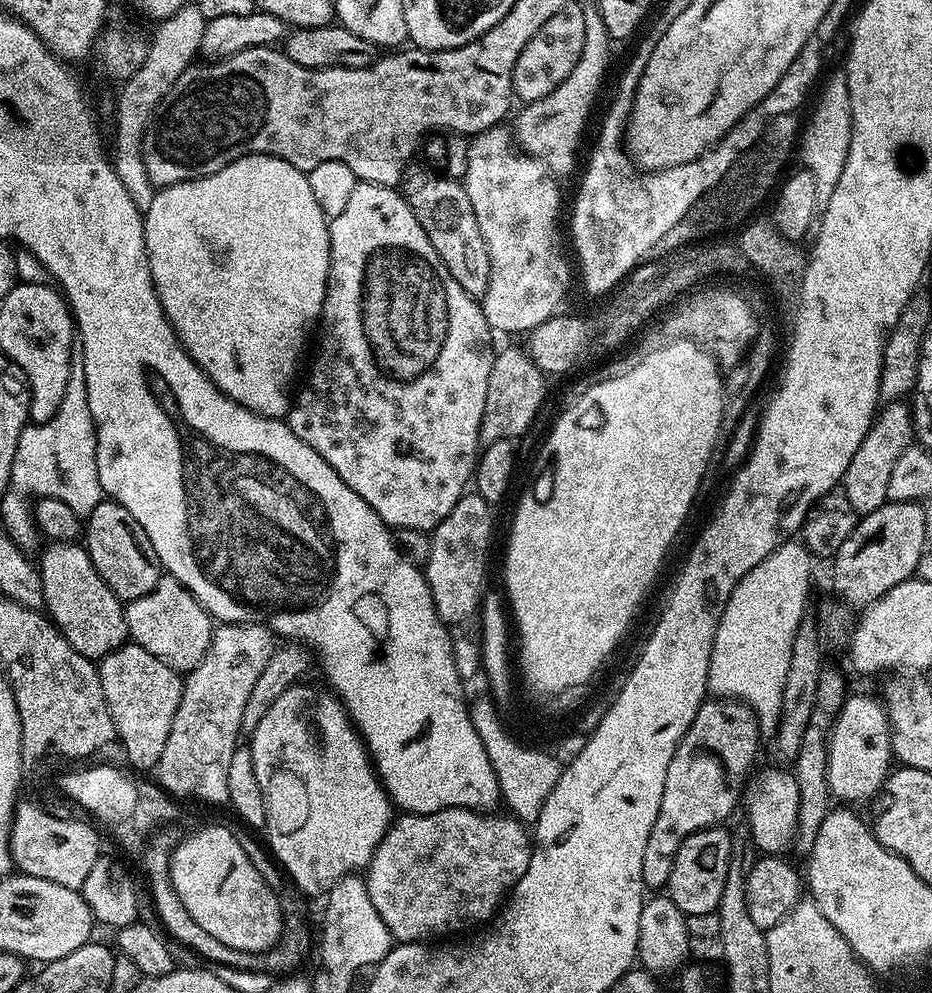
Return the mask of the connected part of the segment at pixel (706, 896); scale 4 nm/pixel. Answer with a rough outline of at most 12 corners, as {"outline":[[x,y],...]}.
{"outline":[[724,826],[690,834],[667,895],[686,917],[715,912],[732,837]]}

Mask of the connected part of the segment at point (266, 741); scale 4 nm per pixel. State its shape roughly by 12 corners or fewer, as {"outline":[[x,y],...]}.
{"outline":[[300,682],[250,737],[268,844],[308,898],[367,869],[392,798]]}

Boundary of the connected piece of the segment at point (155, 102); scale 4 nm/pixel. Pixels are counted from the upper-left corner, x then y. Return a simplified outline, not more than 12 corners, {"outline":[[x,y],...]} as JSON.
{"outline":[[194,2],[155,25],[116,100],[110,159],[141,214],[157,194],[144,135],[165,94],[201,55]]}

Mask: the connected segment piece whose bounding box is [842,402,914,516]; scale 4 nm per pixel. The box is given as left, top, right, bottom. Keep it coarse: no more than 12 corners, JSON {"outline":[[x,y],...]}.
{"outline":[[879,409],[842,487],[860,516],[887,504],[894,462],[913,447],[912,410]]}

